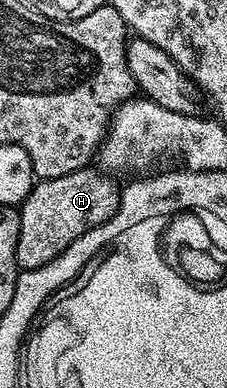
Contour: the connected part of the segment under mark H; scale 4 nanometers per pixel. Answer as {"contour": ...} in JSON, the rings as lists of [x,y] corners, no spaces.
{"contour":[[[89,166],[78,172],[63,174],[63,178],[37,180],[31,194],[27,194],[27,198],[19,206],[18,269],[38,268],[51,262],[59,254],[63,254],[63,250],[67,250],[67,246],[71,246],[75,238],[112,218],[120,201],[121,188],[118,181]]]}

